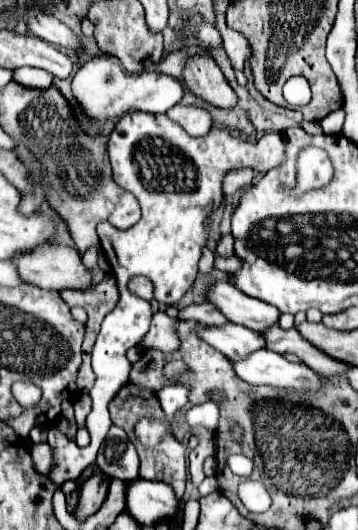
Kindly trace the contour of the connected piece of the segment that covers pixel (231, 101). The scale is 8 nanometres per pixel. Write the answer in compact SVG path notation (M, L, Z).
M194 57L186 65L182 79L188 91L214 107L232 109L238 105L238 97L228 85L220 67L208 57Z

